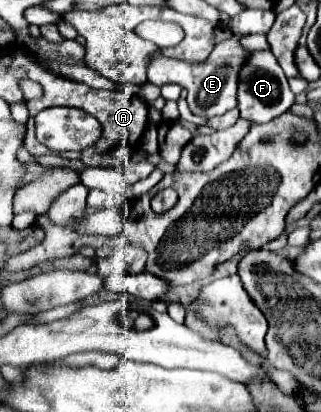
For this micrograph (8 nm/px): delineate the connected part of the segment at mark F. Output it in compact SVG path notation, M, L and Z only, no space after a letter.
M265 49L265 51L251 51L247 61L241 65L239 71L239 83L237 83L237 109L239 115L247 121L255 123L267 123L275 119L277 115L285 113L291 105L295 103L295 95L289 89L287 77L283 69L279 69L275 55Z

